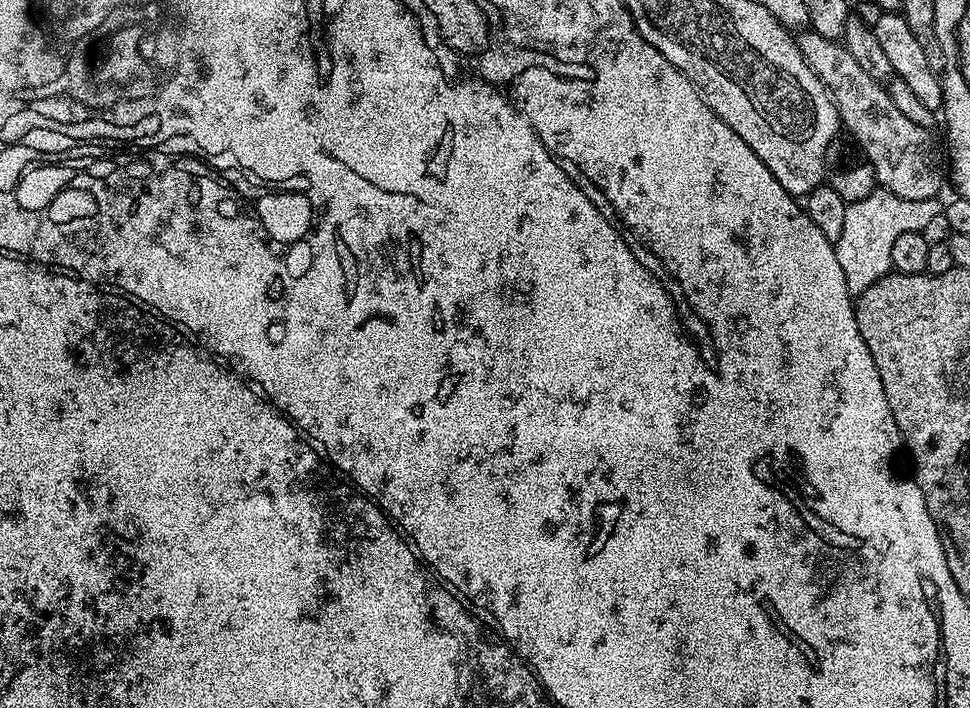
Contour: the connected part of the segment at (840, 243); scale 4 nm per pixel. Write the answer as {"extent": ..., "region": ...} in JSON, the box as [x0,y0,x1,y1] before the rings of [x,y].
{"extent":[834,190,941,294],"region":[[[883,190],[872,192],[870,198],[862,198],[862,202],[848,205],[842,234],[834,243],[838,266],[842,266],[842,275],[846,278],[849,292],[859,294],[870,290],[874,282],[889,275],[893,271],[890,249],[894,247],[896,239],[907,232],[928,230],[941,212],[939,199],[907,200]]]}

